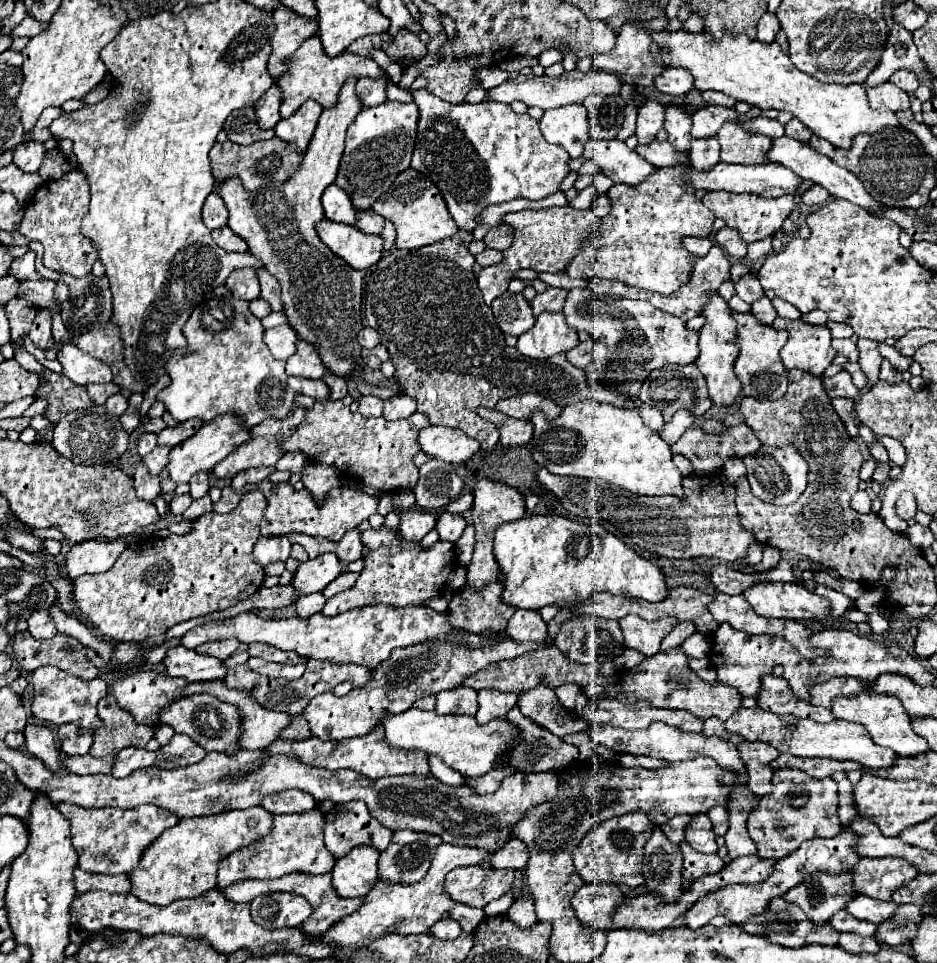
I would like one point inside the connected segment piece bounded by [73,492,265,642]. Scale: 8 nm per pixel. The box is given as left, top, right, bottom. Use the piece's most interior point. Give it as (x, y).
(151, 587)

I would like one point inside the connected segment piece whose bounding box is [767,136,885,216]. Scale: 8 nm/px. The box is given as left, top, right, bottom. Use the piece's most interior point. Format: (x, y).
(800, 157)

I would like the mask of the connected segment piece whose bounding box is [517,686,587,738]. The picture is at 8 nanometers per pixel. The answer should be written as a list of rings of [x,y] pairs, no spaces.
[[[535,686],[531,690],[519,692],[517,708],[521,710],[521,714],[535,720],[539,726],[547,728],[549,732],[553,732],[559,738],[587,728],[583,718],[577,718],[577,716],[571,718],[571,714],[563,708],[553,688],[549,686]]]

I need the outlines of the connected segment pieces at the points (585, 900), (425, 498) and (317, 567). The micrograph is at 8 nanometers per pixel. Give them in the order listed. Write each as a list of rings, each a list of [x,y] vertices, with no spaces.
[[[593,882],[583,884],[581,890],[573,896],[571,906],[579,918],[579,922],[589,928],[611,930],[613,928],[613,914],[619,904],[623,904],[627,896],[617,884],[611,882]]]
[[[435,458],[419,466],[419,476],[421,478],[413,494],[417,498],[417,506],[427,510],[445,508],[463,490],[463,480],[455,474],[455,468]]]
[[[331,552],[299,564],[291,580],[291,586],[295,588],[295,598],[311,594],[311,592],[323,592],[323,588],[331,580],[335,580],[339,574],[341,574],[339,558]]]

